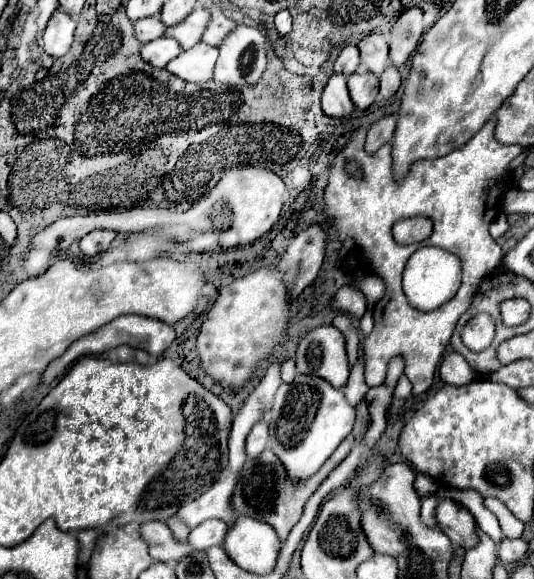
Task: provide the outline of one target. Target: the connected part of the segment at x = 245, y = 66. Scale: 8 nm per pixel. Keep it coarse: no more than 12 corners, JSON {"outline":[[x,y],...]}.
{"outline":[[236,25],[218,47],[214,81],[256,83],[266,67],[266,37]]}

